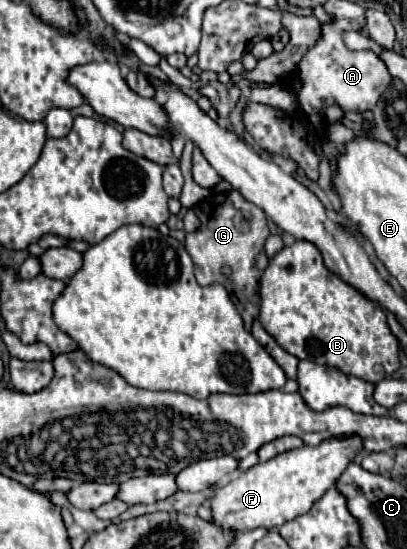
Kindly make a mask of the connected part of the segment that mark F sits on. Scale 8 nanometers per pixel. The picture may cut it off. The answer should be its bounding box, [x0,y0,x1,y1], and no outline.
[209,438,361,532]

